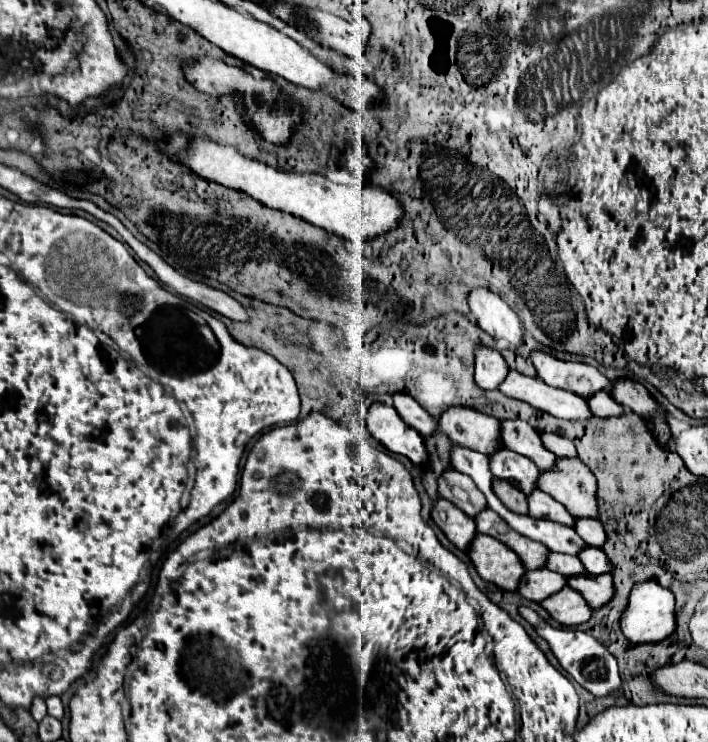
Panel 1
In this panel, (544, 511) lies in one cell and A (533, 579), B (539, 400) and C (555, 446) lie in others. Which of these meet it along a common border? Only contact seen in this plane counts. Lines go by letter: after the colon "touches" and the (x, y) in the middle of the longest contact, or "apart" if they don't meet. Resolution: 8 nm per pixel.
A: apart
B: apart
C: apart

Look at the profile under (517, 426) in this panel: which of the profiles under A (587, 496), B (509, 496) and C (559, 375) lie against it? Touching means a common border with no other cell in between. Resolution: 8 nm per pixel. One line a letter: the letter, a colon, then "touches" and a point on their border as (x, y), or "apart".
A: touches (551, 467)
B: apart
C: apart

